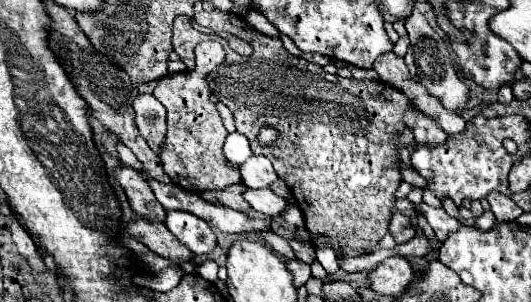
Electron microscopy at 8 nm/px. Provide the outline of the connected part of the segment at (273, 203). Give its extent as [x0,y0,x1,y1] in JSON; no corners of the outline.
[245,190,287,216]

